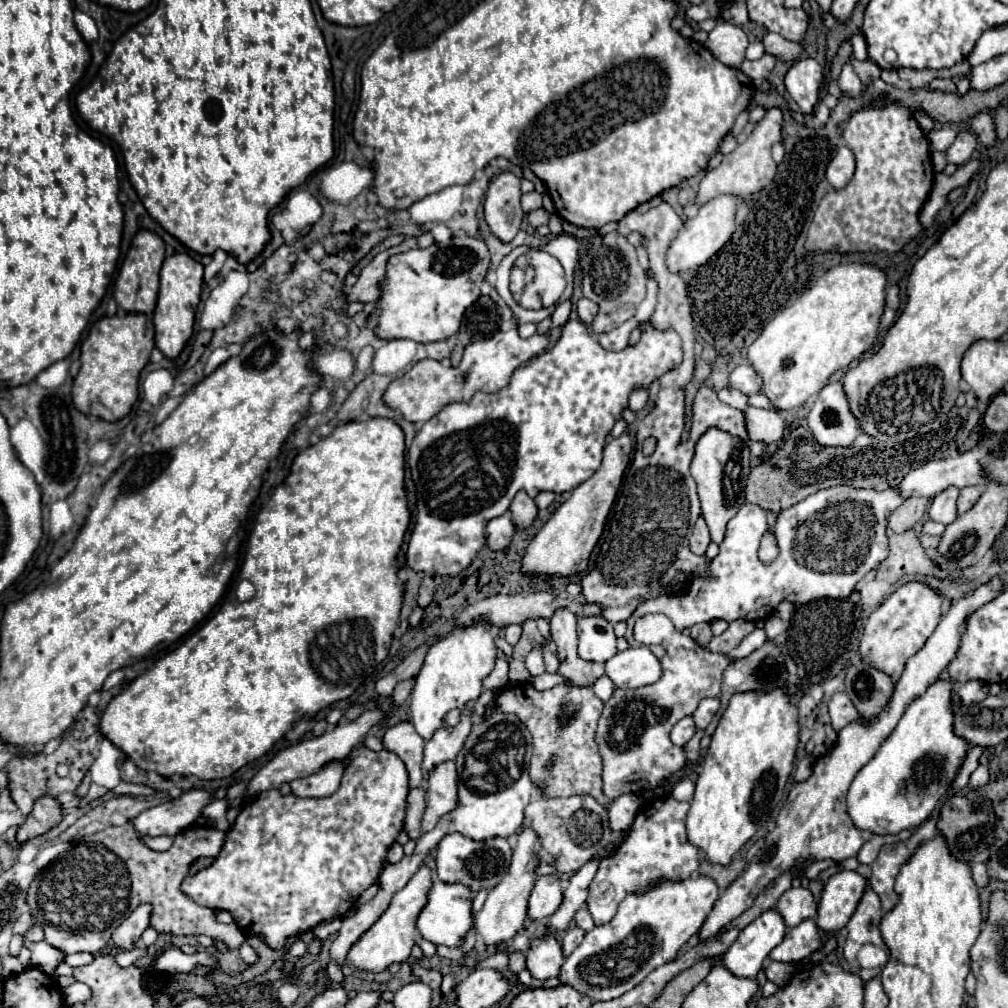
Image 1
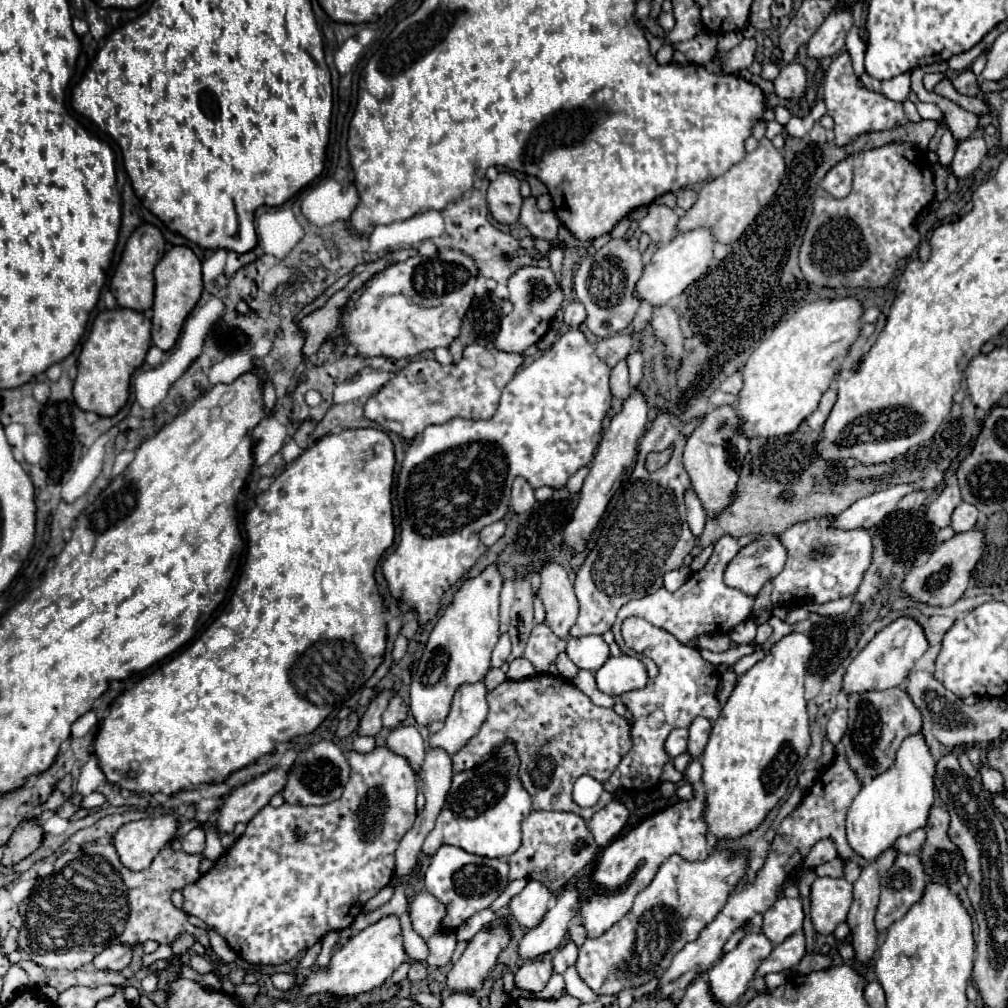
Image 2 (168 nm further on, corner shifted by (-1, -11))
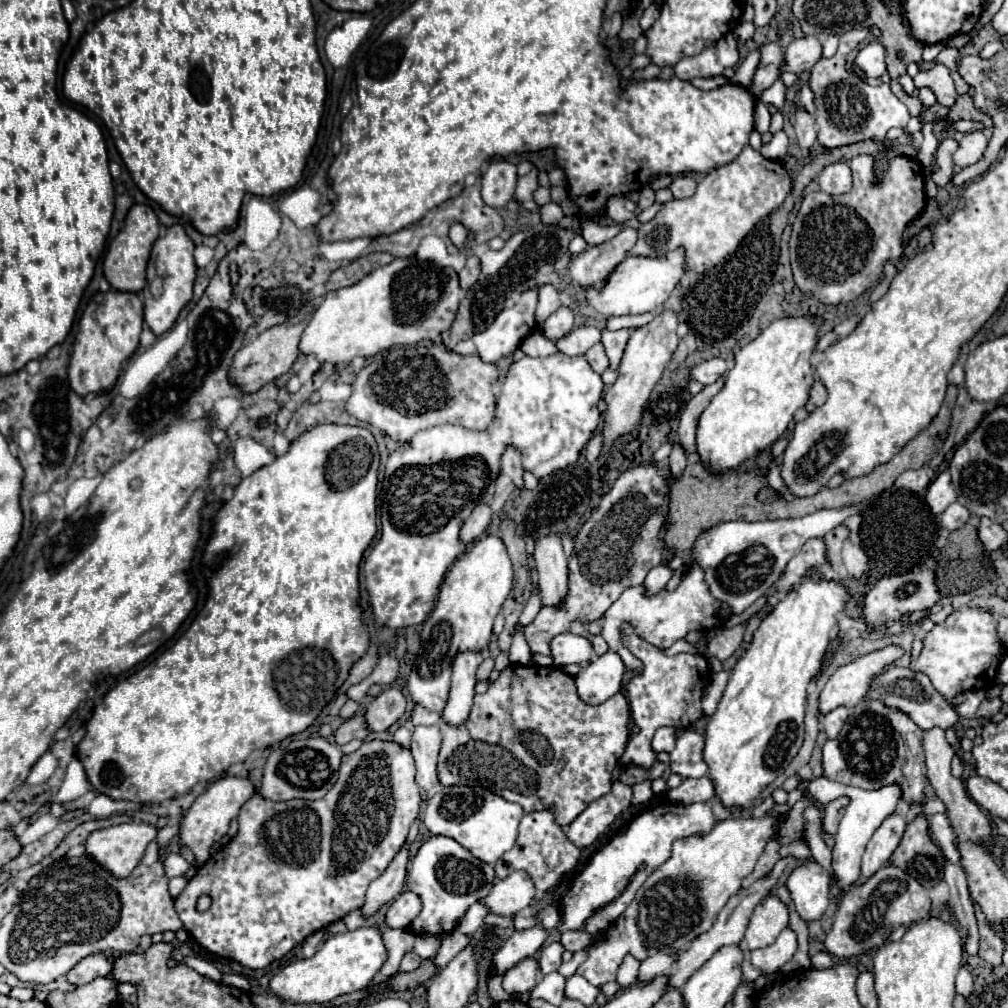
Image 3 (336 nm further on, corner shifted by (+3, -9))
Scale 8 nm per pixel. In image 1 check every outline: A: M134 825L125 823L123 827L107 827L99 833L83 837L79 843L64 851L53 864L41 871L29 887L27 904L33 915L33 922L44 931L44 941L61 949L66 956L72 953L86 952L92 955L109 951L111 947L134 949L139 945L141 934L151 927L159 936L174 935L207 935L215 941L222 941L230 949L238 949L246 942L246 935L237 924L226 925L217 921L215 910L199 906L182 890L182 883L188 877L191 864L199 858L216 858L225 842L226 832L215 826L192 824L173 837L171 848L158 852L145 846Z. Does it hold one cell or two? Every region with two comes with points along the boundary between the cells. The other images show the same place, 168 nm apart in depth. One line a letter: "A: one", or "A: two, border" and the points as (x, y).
A: two, border (151, 926), (149, 917), (152, 907), (148, 903), (142, 903), (113, 931), (111, 946)

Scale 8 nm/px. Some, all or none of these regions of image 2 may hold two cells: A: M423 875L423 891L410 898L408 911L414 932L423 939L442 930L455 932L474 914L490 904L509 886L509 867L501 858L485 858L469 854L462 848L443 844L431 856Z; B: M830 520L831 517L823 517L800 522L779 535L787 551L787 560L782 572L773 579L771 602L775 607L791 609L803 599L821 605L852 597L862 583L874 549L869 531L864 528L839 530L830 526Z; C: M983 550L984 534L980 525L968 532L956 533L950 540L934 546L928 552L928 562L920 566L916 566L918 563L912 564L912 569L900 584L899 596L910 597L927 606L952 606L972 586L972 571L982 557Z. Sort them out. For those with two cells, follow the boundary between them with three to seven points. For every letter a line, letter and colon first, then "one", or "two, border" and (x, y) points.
A: two, border (423, 891), (432, 894), (444, 907), (445, 913), (439, 923), (441, 928)
B: one
C: one

